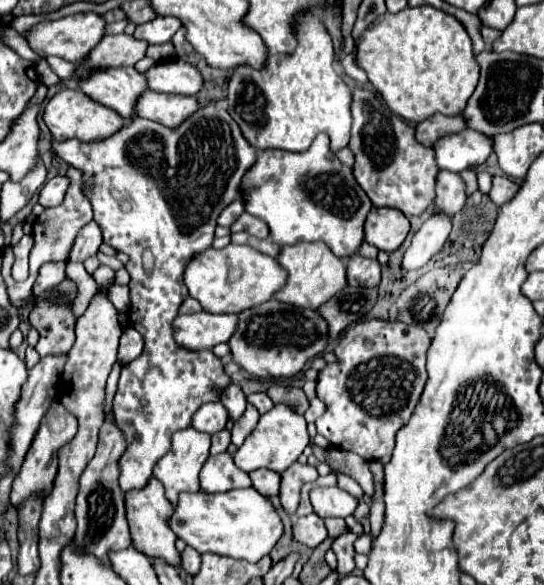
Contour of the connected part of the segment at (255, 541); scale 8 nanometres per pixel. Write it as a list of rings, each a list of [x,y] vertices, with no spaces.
[[[254,487],[232,489],[226,493],[182,493],[168,521],[170,529],[198,553],[216,553],[250,563],[268,555],[282,535],[282,521]]]

